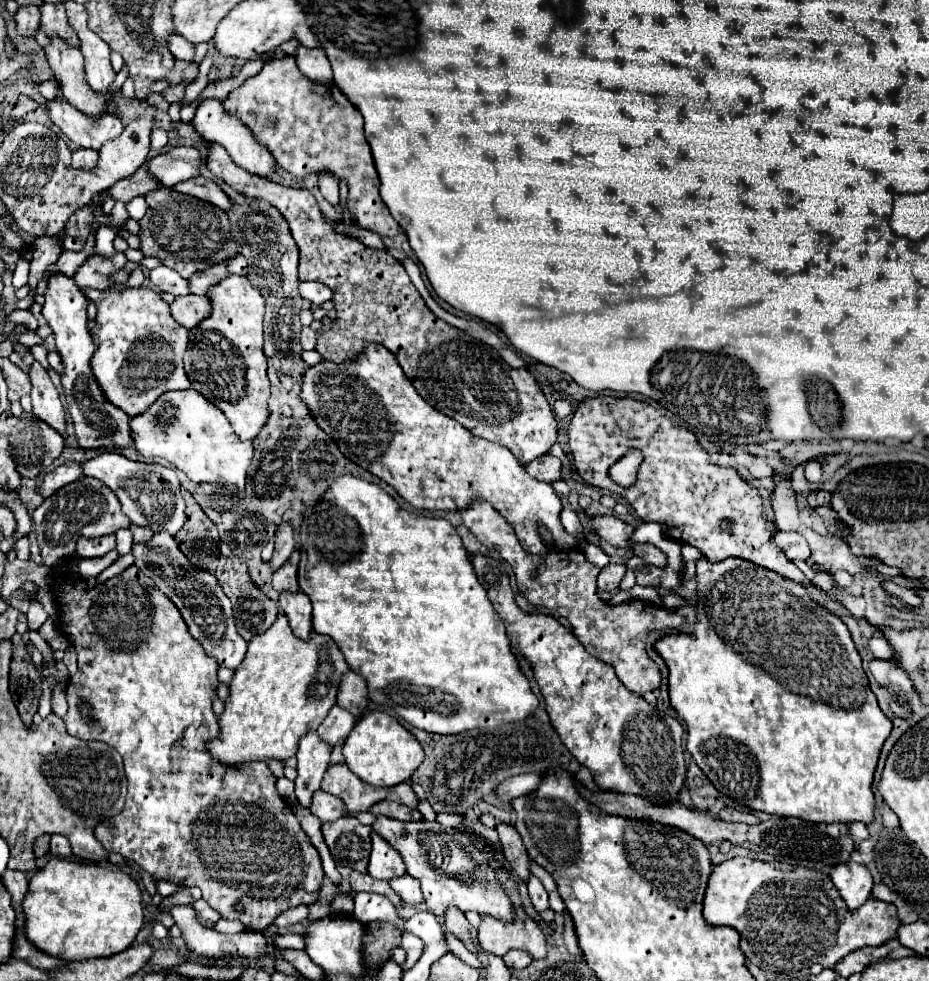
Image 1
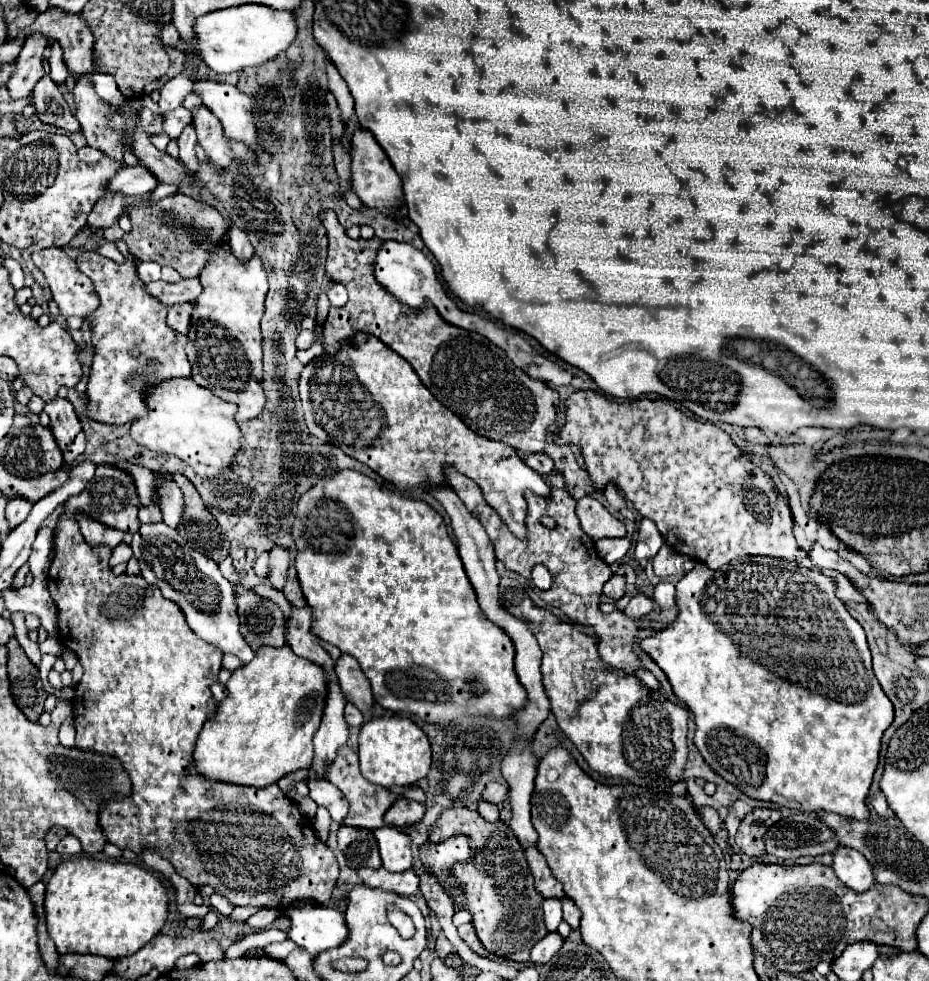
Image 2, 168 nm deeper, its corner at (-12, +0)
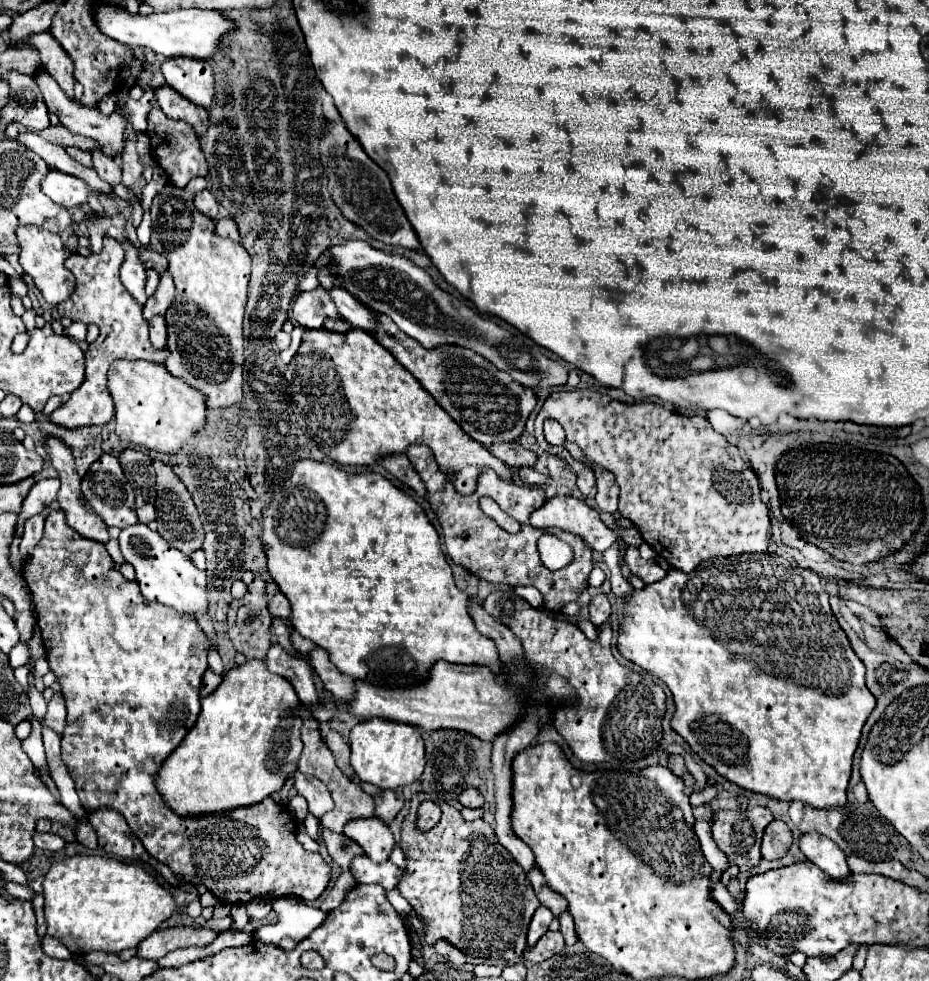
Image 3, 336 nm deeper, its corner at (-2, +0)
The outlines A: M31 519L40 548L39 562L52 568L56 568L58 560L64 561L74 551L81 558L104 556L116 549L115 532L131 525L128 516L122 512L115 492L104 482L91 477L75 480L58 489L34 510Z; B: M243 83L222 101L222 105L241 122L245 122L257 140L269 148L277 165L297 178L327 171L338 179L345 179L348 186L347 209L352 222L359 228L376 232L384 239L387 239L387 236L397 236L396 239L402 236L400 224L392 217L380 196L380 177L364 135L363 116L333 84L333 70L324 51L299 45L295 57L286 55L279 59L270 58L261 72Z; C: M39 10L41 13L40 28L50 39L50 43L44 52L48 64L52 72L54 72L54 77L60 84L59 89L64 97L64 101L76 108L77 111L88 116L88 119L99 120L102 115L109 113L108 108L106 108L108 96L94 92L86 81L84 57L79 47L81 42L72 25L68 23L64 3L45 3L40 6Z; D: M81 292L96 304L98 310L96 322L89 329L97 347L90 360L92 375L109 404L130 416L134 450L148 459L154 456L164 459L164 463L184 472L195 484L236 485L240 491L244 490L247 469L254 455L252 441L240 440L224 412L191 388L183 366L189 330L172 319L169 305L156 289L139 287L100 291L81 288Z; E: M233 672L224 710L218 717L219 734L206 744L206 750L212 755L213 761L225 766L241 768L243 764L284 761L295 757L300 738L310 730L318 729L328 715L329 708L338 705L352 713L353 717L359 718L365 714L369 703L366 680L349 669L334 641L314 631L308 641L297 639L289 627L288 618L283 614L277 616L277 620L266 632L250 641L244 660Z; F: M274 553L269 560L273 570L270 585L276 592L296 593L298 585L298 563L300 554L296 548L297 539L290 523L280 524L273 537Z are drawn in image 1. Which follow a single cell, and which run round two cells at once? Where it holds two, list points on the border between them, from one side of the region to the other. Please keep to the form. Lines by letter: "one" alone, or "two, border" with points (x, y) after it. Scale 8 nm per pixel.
A: two, border (113, 535), (82, 536), (75, 544), (76, 550)
B: two, border (295, 57), (297, 67), (308, 78), (320, 83), (332, 83)
C: two, border (49, 37), (57, 35), (69, 46), (78, 47)
D: two, border (190, 388), (164, 391), (144, 411), (130, 419)
E: two, border (348, 668), (339, 678), (335, 695), (336, 704)
F: two, border (296, 548), (284, 563), (273, 571)

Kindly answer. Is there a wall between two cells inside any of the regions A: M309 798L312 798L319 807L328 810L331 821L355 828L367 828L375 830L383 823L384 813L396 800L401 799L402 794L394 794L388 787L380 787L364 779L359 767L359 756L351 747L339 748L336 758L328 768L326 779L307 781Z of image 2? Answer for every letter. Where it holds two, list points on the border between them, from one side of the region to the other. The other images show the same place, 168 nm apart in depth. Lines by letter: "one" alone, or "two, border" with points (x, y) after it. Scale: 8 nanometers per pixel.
A: two, border (326, 779), (339, 789), (348, 803), (347, 814), (341, 823)

